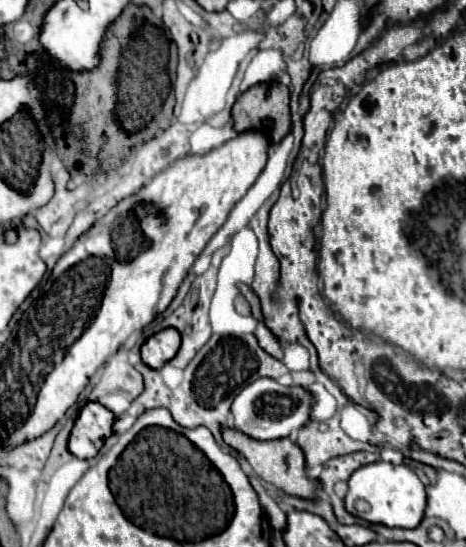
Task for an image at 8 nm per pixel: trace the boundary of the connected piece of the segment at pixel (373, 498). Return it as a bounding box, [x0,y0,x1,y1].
[344,462,426,528]

